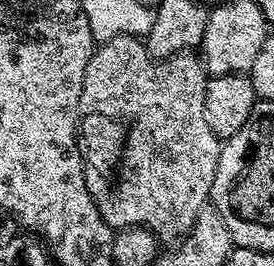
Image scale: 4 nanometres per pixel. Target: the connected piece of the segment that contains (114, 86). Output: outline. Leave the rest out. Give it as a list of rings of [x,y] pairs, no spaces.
[[[123,34],[114,36],[109,42],[100,42],[95,47],[86,64],[86,76],[82,84],[82,96],[80,107],[76,110],[76,137],[80,148],[80,159],[84,161],[84,175],[86,176],[86,188],[98,208],[102,220],[111,226],[113,231],[119,232],[131,227],[144,227],[161,242],[177,243],[187,237],[192,227],[196,225],[197,216],[202,207],[207,205],[212,193],[214,174],[217,172],[218,160],[220,159],[221,139],[210,128],[204,101],[210,75],[204,68],[203,61],[195,53],[181,52],[172,58],[152,58],[148,54],[148,47],[135,34]]]

